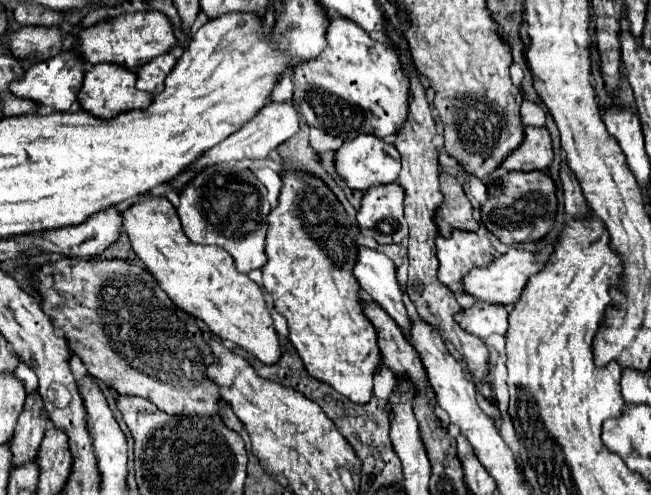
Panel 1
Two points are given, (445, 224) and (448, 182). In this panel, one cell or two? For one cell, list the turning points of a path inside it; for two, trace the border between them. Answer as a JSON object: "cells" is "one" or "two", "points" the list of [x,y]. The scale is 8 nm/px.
{"cells":"one","points":[[447,204]]}

